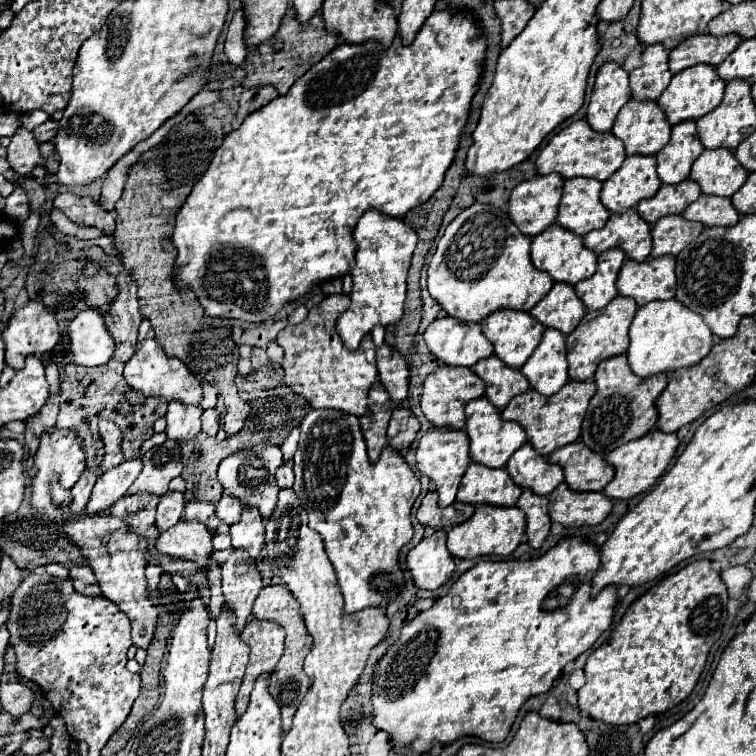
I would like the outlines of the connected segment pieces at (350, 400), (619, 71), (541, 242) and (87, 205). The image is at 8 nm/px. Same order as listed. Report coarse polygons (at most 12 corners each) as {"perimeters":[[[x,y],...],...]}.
{"perimeters":[[[329,295],[277,335],[285,385],[313,409],[369,413],[375,345],[349,353]],[[615,61],[597,71],[587,123],[611,131],[631,99],[627,71]],[[557,225],[533,237],[531,261],[575,285],[597,269],[583,237]],[[59,193],[53,207],[71,221],[111,235],[115,211],[103,211],[89,197]]]}

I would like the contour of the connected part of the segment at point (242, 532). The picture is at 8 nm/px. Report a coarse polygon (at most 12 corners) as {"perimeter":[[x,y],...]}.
{"perimeter":[[243,509],[231,525],[233,547],[257,559],[265,537],[263,517]]}

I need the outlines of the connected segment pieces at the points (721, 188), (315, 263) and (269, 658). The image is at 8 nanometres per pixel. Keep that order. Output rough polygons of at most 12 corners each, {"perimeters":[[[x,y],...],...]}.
{"perimeters":[[[705,149],[691,179],[707,195],[731,197],[747,169],[729,149]],[[465,13],[337,45],[215,151],[175,285],[267,321],[443,183]],[[251,619],[241,633],[251,655],[235,701],[247,709],[255,679],[275,671],[285,633],[275,623]]]}

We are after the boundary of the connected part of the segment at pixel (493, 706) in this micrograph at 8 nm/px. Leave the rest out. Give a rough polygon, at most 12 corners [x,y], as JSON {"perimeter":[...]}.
{"perimeter":[[599,547],[479,561],[379,659],[395,751],[503,741],[611,625]]}

